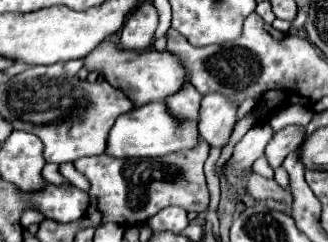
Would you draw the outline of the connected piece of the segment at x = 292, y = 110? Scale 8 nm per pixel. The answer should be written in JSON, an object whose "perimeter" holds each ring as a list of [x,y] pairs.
{"perimeter":[[[283,106],[271,115],[269,124],[274,132],[288,125],[307,126],[312,119],[312,111],[302,106]]]}

